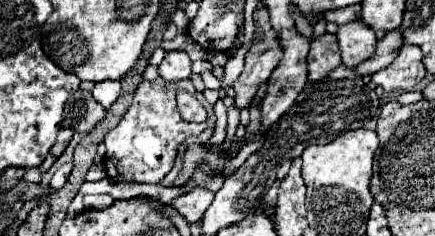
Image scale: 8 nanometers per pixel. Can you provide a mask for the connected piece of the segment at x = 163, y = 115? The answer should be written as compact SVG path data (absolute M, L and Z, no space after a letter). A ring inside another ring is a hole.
M157 77L155 81L143 81L133 97L133 103L129 111L123 115L121 123L105 135L105 169L109 179L113 181L135 181L135 183L159 183L173 167L175 155L179 145L193 135L201 135L205 129L215 127L215 115L213 115L213 105L209 105L203 97L203 93L195 91L193 83L189 79L179 81L179 83L169 83ZM183 89L197 97L201 105L207 109L209 117L203 123L187 123L181 119L179 109L177 109L177 99L175 93Z

